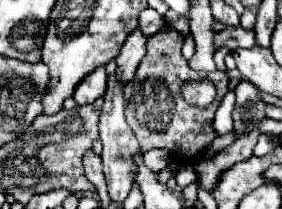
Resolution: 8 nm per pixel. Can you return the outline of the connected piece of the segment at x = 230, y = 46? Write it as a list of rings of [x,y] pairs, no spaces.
[[[224,27],[220,33],[214,35],[214,47],[226,47],[228,51],[240,49],[240,47],[254,47],[254,33],[246,31],[242,27]]]

